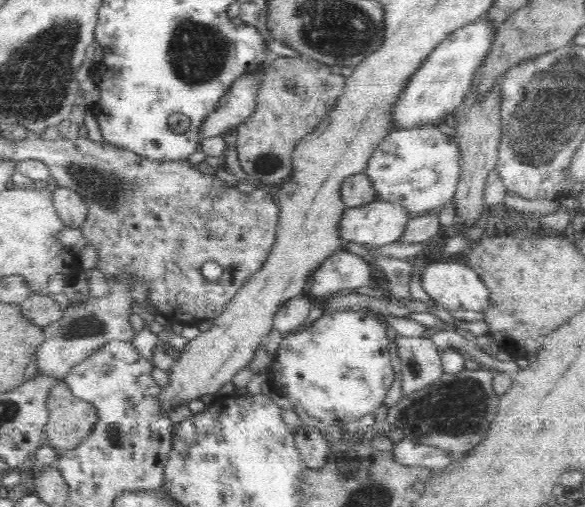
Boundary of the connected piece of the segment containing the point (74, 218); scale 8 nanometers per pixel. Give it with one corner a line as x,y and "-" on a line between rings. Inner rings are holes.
53,185
51,200
66,227
77,229
85,221
88,213
87,205
84,199
72,189

